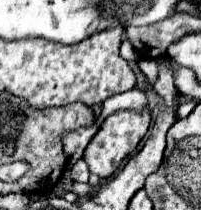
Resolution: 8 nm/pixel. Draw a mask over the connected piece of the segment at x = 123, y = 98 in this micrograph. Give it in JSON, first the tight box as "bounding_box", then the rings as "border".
{"bounding_box":[97,86,147,126],"border":[[[137,86],[131,88],[129,92],[115,94],[103,102],[102,111],[97,117],[97,124],[100,126],[107,116],[120,109],[141,110],[145,106],[145,102],[147,102],[147,96]]]}

